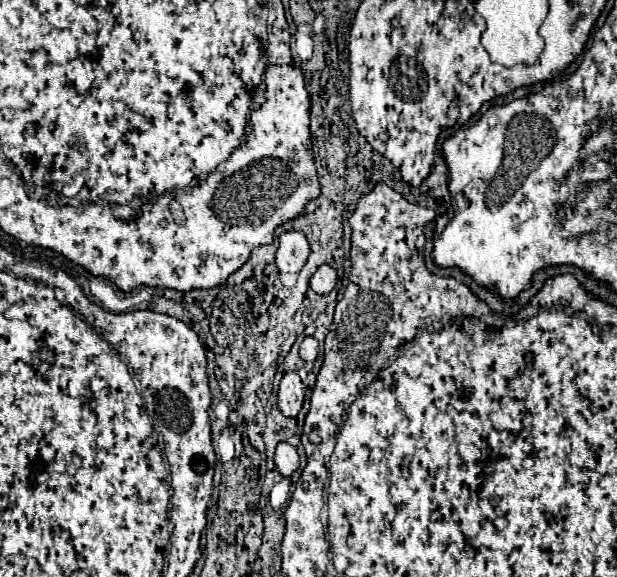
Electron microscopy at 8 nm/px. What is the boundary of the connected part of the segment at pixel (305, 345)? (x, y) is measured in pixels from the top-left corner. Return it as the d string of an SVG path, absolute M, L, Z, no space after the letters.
M306 336L300 344L300 358L306 362L314 362L318 356L318 340L312 336Z

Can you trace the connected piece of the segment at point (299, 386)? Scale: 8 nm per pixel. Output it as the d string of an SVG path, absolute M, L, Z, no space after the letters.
M286 372L278 390L278 408L282 410L282 414L288 418L296 418L298 412L302 410L304 396L306 388L300 376L296 372Z

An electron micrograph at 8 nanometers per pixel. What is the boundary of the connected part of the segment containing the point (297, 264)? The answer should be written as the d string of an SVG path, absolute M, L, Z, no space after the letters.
M302 232L280 234L280 246L276 252L276 266L280 272L300 272L310 254L310 244Z

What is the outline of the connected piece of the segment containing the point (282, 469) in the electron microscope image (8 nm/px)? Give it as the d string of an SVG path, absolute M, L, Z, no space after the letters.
M280 442L276 446L276 456L274 456L276 468L282 476L292 476L298 468L298 452L294 446L290 446L288 442Z

